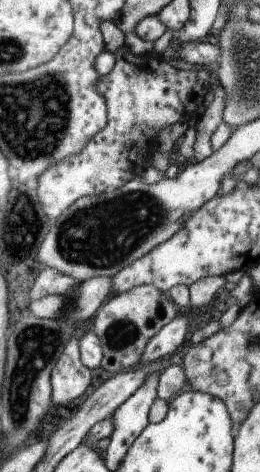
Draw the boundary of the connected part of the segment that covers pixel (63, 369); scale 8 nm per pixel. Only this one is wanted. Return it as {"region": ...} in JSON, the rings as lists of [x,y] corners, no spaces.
{"region":[[[73,337],[66,344],[50,372],[50,400],[65,404],[79,398],[91,384],[91,372],[81,364],[78,342]]]}

